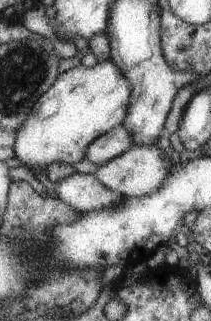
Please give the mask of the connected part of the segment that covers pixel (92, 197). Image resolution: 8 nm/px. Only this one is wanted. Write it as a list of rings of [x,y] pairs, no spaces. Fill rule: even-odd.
[[[76,172],[48,186],[53,195],[71,205],[78,213],[111,208],[124,199],[102,185],[94,174]]]

